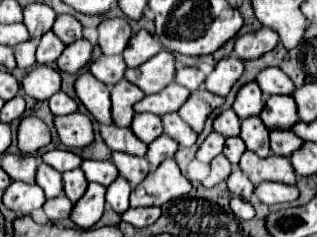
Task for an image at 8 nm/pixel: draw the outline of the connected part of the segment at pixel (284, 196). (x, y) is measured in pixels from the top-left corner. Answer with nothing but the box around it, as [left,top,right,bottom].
[255,181,299,205]

